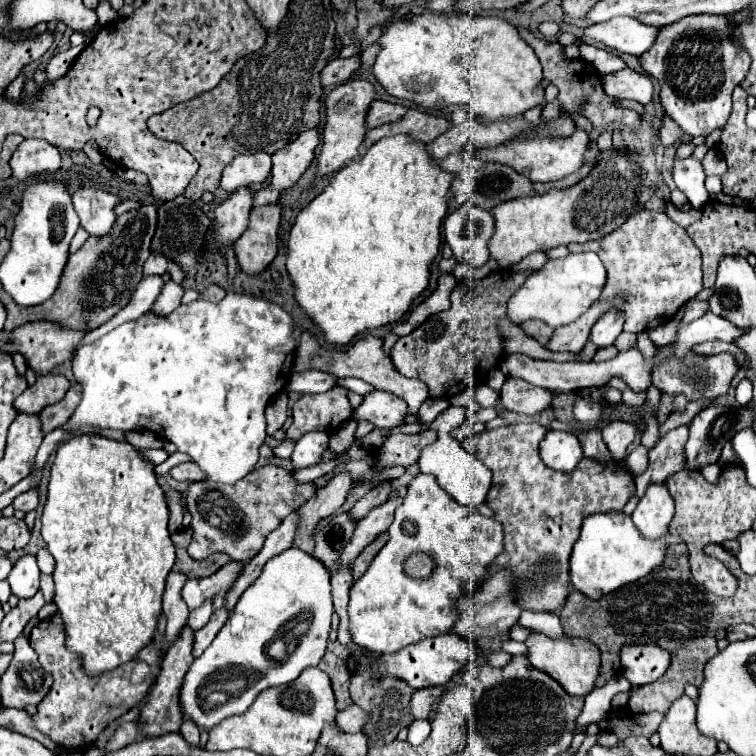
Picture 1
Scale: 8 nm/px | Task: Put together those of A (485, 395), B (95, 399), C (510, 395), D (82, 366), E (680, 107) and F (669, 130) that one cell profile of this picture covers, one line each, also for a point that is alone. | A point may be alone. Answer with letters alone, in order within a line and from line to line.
A
B D
C
E
F

